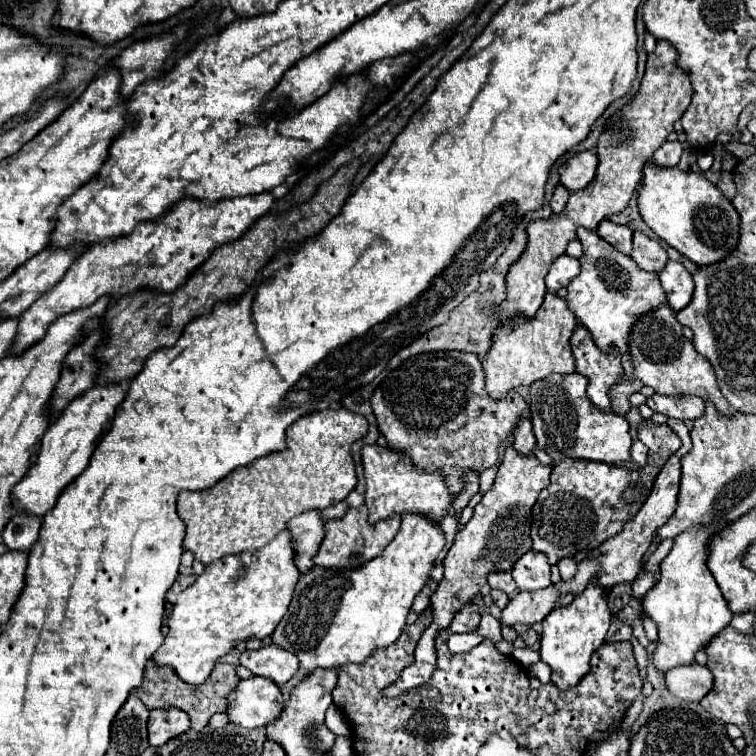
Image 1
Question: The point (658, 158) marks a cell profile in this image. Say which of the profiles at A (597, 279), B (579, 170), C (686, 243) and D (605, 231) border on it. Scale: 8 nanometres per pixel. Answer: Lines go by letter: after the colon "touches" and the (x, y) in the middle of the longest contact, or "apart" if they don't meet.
A: apart
B: apart
C: touches (662, 168)
D: apart

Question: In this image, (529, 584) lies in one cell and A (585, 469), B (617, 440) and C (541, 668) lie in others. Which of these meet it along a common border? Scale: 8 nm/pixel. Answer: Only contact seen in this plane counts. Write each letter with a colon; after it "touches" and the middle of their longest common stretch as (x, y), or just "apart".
A: touches (543, 554)
B: apart
C: apart

